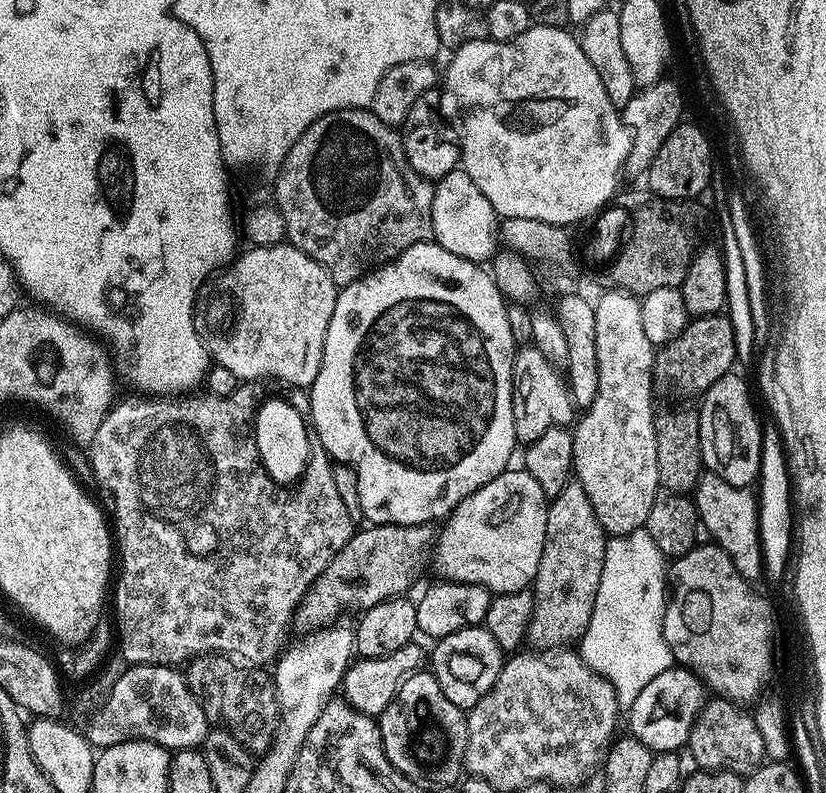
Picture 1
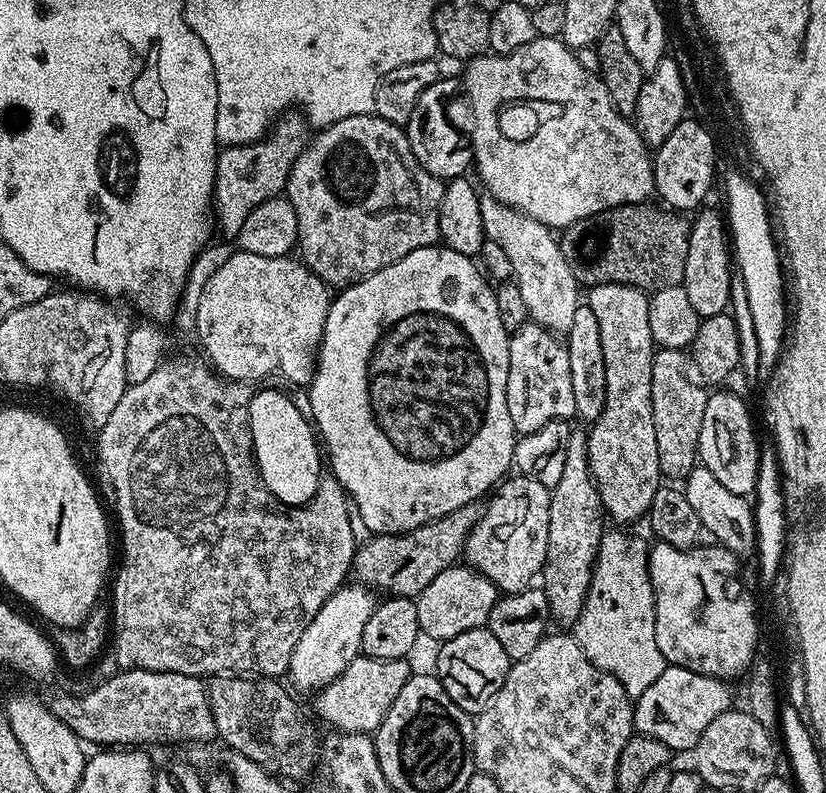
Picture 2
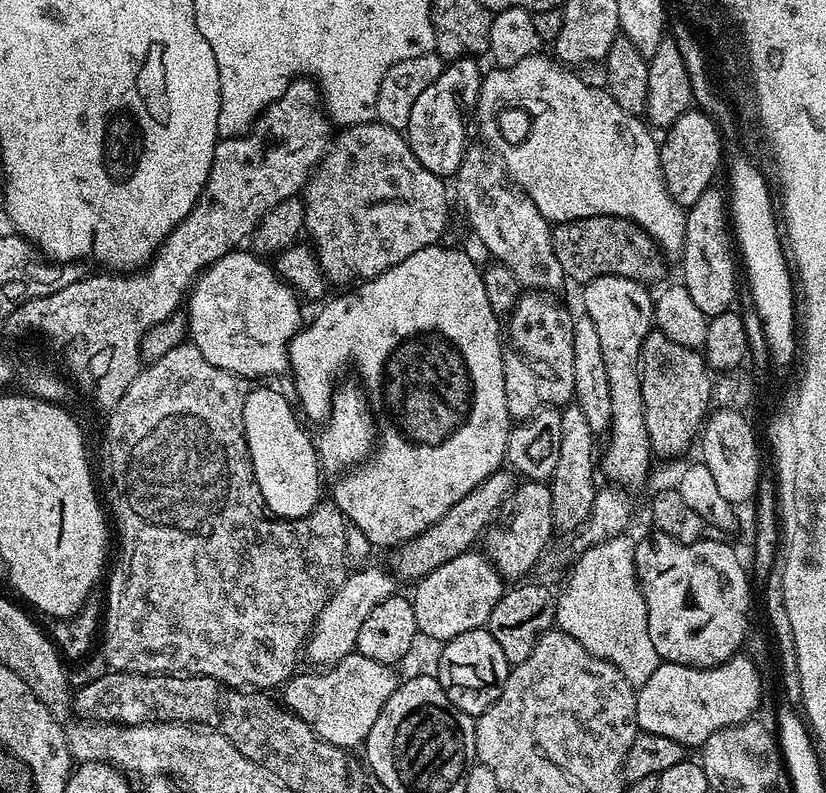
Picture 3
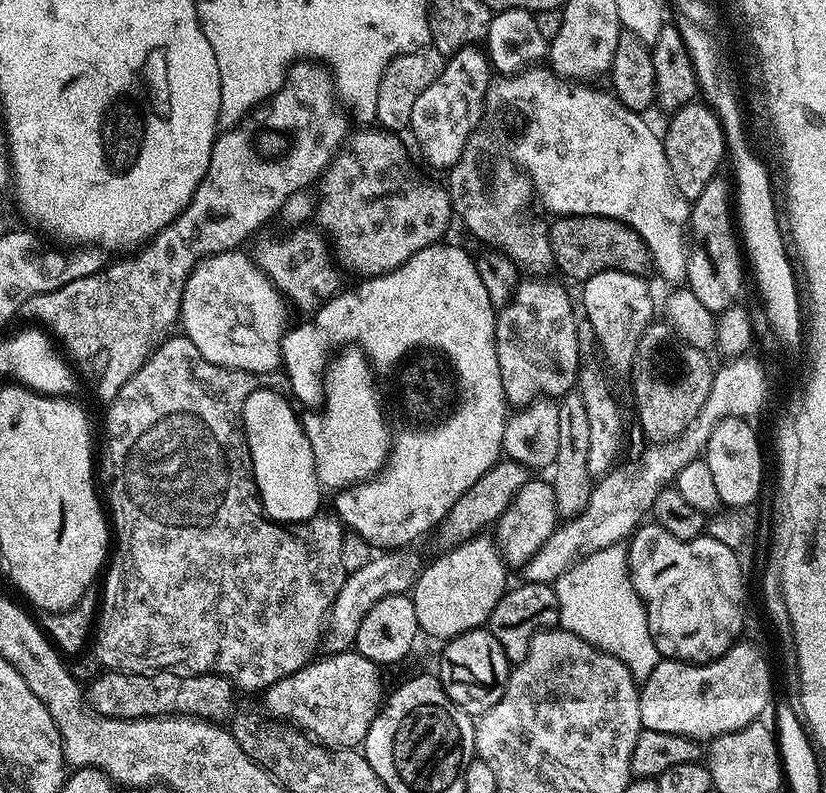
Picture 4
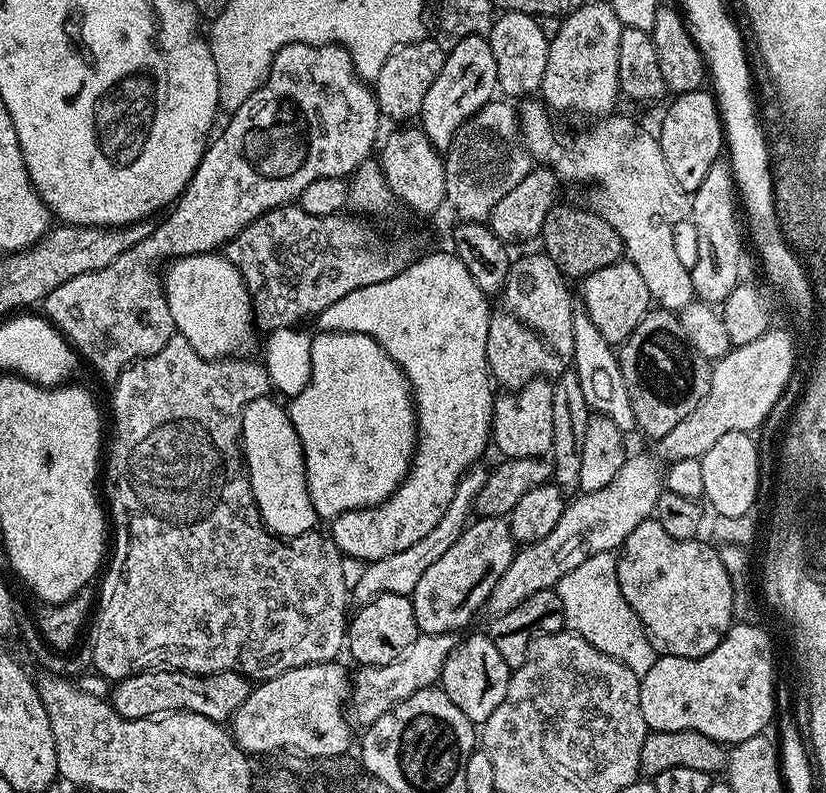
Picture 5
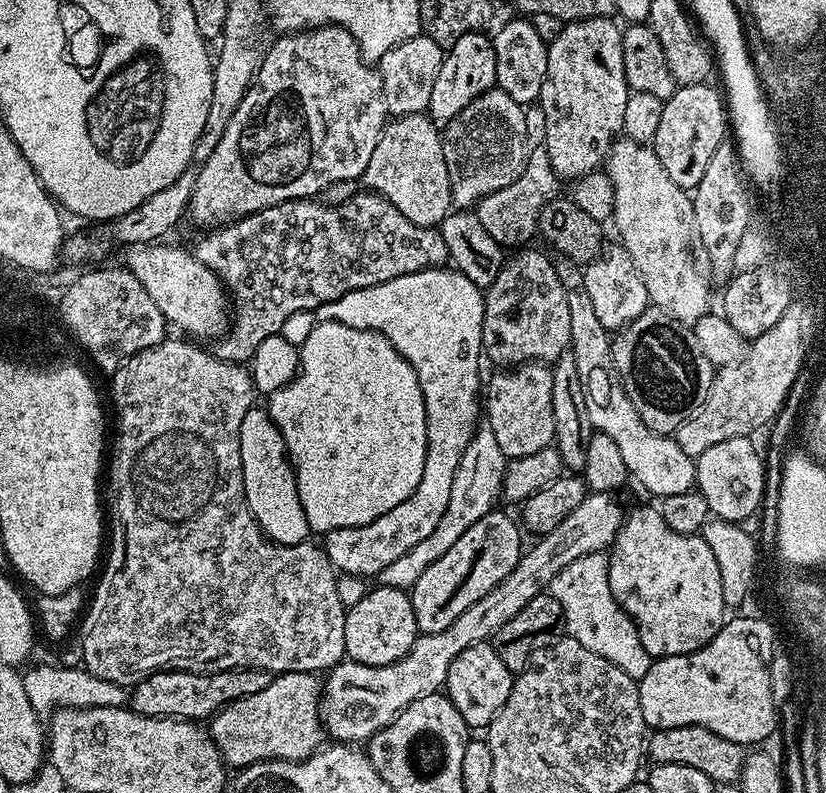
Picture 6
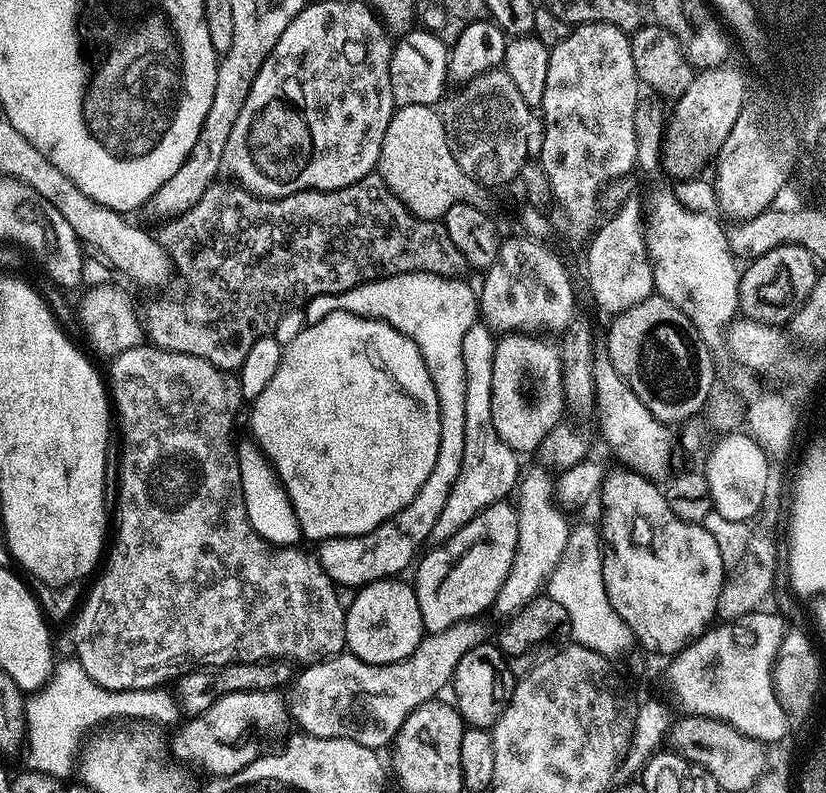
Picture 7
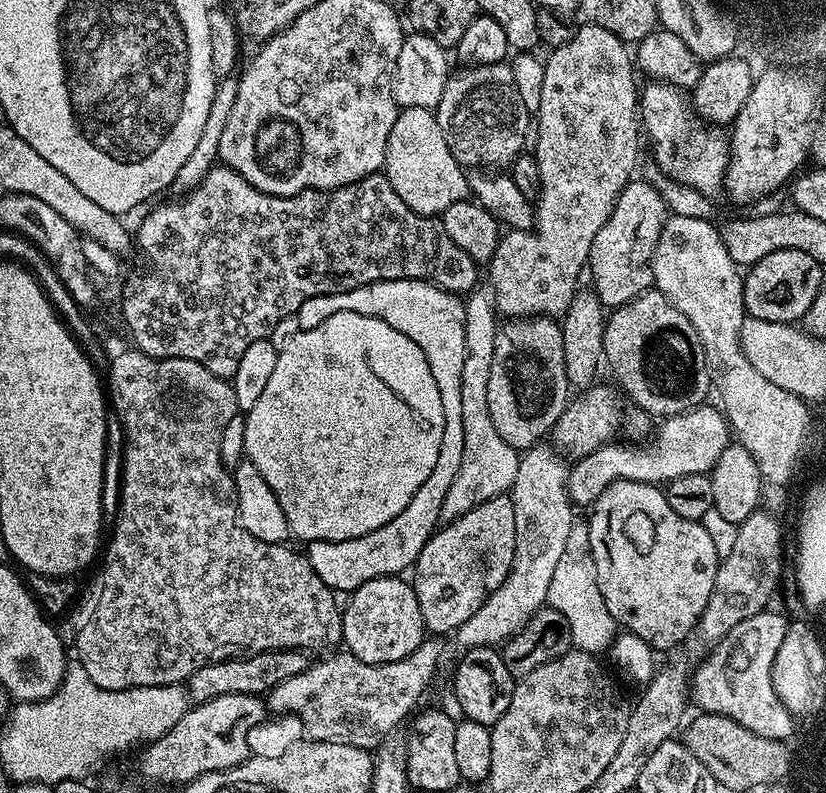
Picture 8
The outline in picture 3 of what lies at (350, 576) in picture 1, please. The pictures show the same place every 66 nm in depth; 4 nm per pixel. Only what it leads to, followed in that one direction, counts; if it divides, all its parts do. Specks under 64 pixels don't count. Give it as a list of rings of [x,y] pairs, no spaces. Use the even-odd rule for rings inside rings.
[[[501,470],[490,474],[490,478],[474,486],[474,490],[470,490],[470,494],[462,498],[462,502],[454,502],[454,506],[450,506],[450,510],[446,510],[446,514],[438,518],[436,524],[431,524],[429,528],[422,530],[422,534],[415,536],[413,540],[399,545],[391,553],[393,554],[391,571],[401,581],[418,582],[426,574],[438,570],[438,566],[446,566],[450,558],[458,558],[462,553],[469,551],[475,545],[472,543],[476,539],[477,543],[491,528],[493,520],[500,515],[500,507],[508,501],[508,495],[517,483],[517,477],[511,471]]]

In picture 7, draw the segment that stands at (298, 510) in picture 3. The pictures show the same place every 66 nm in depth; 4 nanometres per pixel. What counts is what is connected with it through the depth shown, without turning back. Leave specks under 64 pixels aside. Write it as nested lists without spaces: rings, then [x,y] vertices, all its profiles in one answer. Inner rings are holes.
[[[254,442],[237,445],[239,458],[239,474],[242,478],[243,501],[246,502],[247,518],[252,529],[271,544],[280,547],[293,547],[301,541],[300,527],[293,504],[285,492],[285,488],[277,475],[269,458]]]

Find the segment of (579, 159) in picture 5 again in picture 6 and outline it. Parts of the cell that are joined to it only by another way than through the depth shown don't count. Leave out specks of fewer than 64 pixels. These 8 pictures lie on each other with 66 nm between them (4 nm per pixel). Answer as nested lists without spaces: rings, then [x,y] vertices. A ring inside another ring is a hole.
[[[617,139],[606,157],[606,171],[616,191],[616,207],[611,219],[616,222],[619,243],[630,254],[646,286],[649,301],[666,310],[666,314],[691,325],[710,312],[709,277],[702,268],[700,273],[699,266],[692,261],[696,226],[692,197],[662,170],[662,162],[658,162],[647,143],[624,139]]]

